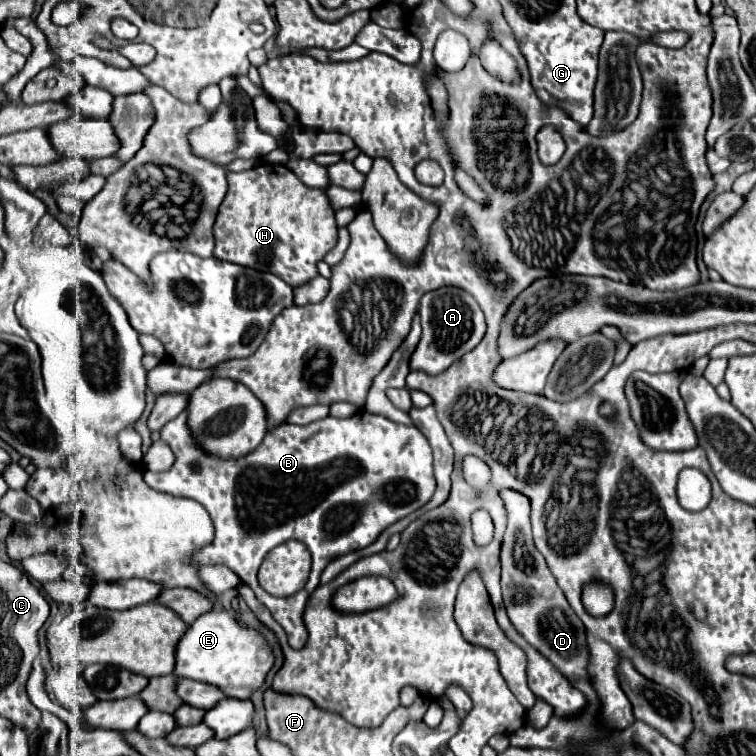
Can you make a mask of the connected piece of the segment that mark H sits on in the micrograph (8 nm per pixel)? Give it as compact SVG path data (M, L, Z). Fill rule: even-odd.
M261 163L249 171L227 173L229 191L219 207L213 255L257 271L269 271L299 287L317 275L317 261L335 245L337 223L323 189L309 189L285 165Z

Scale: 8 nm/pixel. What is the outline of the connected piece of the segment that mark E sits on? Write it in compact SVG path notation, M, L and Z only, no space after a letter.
M211 609L197 617L179 639L175 649L173 675L201 683L213 683L227 697L249 699L251 693L263 685L271 665L271 649L257 631L237 623L227 611Z

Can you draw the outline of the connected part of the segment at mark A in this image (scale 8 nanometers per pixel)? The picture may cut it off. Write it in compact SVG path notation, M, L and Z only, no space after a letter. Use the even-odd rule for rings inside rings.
M443 287L421 297L419 305L423 335L411 357L411 369L429 375L439 375L451 367L461 355L469 353L485 335L485 317L475 299L457 287Z

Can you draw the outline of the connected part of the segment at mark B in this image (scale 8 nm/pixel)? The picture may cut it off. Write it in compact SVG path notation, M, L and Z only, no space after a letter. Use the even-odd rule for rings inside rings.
M185 411L167 423L161 431L161 439L171 447L175 455L175 463L169 471L163 473L145 473L145 483L163 493L171 493L177 497L189 497L199 501L213 525L215 525L215 539L195 553L195 563L199 565L227 565L233 569L245 585L249 585L255 597L271 611L273 619L285 629L289 637L289 645L299 649L307 641L307 631L301 621L303 607L309 595L319 585L319 577L329 561L337 559L339 555L347 555L351 551L363 549L371 545L379 533L399 521L401 517L417 511L425 505L433 491L435 491L435 477L433 477L433 455L427 439L421 435L417 427L407 427L389 421L383 415L373 415L369 411L359 411L359 415L351 419L333 419L327 417L325 421L315 421L307 427L285 423L275 431L267 433L263 443L245 457L239 459L219 459L209 457L201 449L193 445L191 431L187 427ZM285 541L303 541L311 551L312 564L307 585L291 595L291 597L273 597L263 591L257 583L257 571L263 557L277 545Z

